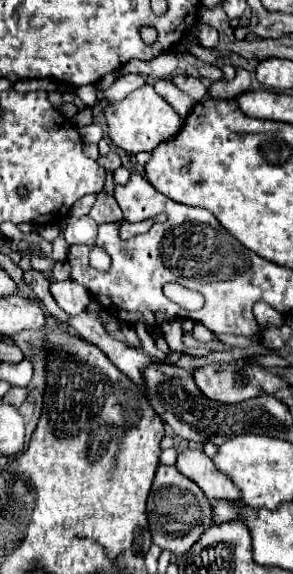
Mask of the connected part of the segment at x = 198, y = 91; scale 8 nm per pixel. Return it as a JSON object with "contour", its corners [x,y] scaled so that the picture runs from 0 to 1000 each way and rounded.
{"contour":[[[597,129],[584,139],[604,146],[611,157],[625,157],[631,164],[645,164],[666,174],[700,174],[713,167],[706,150],[686,136],[659,136],[659,132],[638,132],[638,129]]]}

